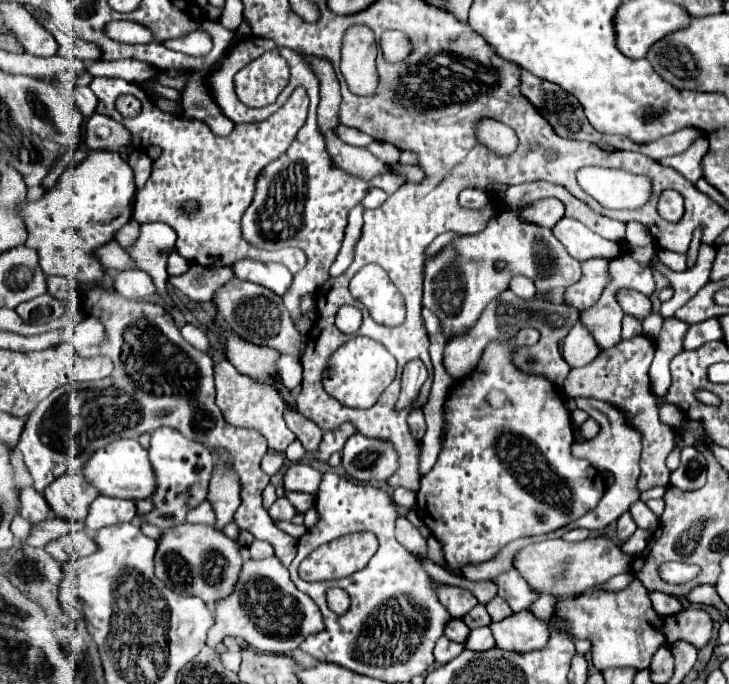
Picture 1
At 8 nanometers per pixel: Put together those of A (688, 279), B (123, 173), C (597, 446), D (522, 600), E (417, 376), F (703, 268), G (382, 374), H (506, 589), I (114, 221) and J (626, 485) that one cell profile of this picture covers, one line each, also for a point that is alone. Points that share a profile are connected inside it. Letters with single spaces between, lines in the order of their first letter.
A F
B I
C J
D H
E
G

